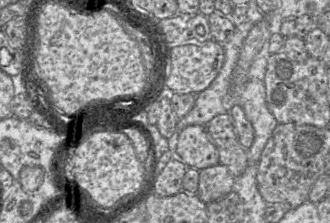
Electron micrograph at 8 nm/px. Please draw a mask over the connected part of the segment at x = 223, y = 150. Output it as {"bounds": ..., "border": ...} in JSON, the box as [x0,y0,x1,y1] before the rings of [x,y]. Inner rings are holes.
{"bounds":[205,113,247,179],"border":[[[230,113],[215,116],[205,126],[218,155],[219,164],[224,165],[236,179],[247,169],[247,150],[237,138],[234,121]]]}

